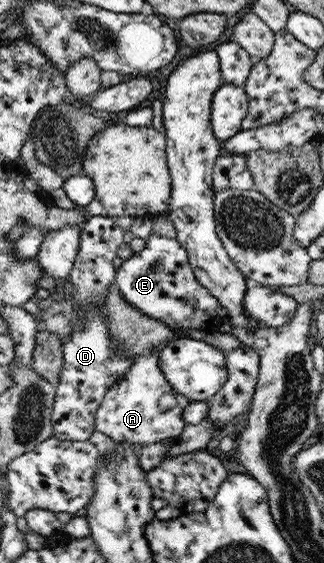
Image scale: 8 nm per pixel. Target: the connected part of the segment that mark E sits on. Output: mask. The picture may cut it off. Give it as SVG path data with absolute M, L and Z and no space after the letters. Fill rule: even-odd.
M148 236L143 250L133 253L117 269L115 284L124 299L137 310L163 321L174 330L205 328L216 330L229 320L229 314L218 298L211 295L195 276L188 261L188 252L176 238Z

